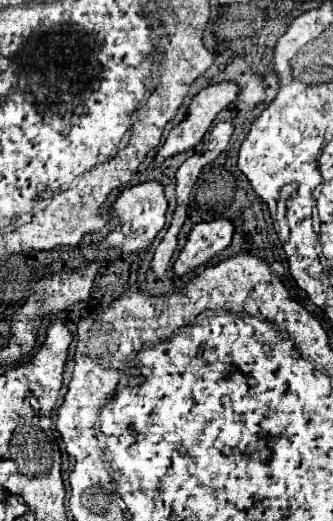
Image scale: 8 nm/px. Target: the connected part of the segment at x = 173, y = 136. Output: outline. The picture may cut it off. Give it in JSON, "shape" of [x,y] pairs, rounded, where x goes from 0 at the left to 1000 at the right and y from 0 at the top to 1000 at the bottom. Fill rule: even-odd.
{"shape":[[[664,157],[610,169],[592,184],[580,184],[556,226],[508,253],[502,273],[465,296],[459,315],[489,315],[502,303],[586,284],[604,273],[610,257],[628,250],[646,223],[706,192],[712,177],[718,169],[700,157]]]}

